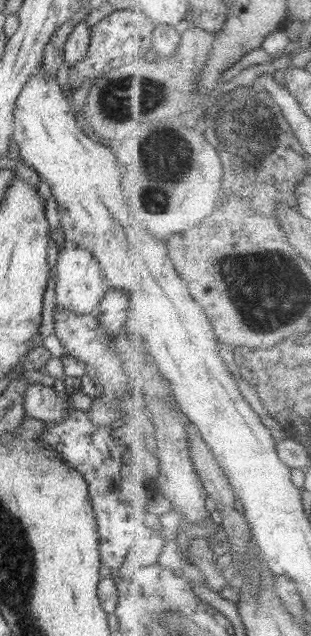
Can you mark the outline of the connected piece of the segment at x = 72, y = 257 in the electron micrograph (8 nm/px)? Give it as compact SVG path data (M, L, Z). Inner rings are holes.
M65 240L54 267L56 308L71 311L77 315L92 314L93 309L99 306L105 297L105 292L110 288L110 283L103 277L101 265L97 258L93 257L90 251L82 248L78 243Z

